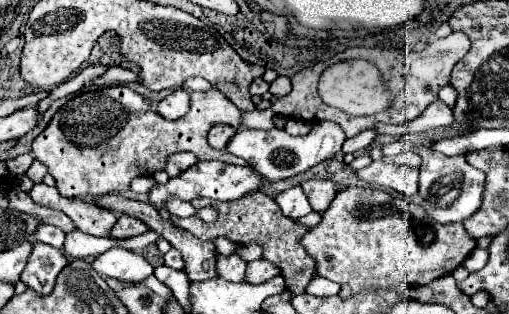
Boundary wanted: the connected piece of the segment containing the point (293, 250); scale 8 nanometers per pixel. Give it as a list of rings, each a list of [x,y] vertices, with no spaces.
[[[250,192],[248,196],[244,196],[236,202],[214,202],[214,200],[206,200],[206,198],[194,198],[192,206],[194,208],[216,206],[218,212],[220,212],[218,220],[214,224],[206,224],[206,222],[198,220],[196,216],[190,216],[190,218],[174,218],[172,224],[188,230],[190,234],[194,234],[200,240],[214,240],[216,236],[228,236],[236,244],[248,244],[248,242],[264,244],[264,258],[282,268],[282,274],[288,280],[286,288],[292,290],[294,294],[304,292],[306,284],[314,276],[314,264],[312,264],[312,258],[308,258],[308,254],[304,252],[304,248],[300,248],[298,240],[300,240],[302,232],[308,230],[308,228],[294,224],[294,220],[288,220],[280,212],[280,206],[268,194]]]

